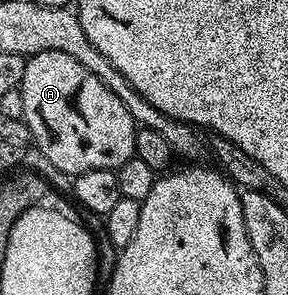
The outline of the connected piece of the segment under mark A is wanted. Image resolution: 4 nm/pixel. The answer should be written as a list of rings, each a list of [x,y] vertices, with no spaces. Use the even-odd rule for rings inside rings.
[[[44,51],[34,57],[26,58],[24,75],[21,83],[22,98],[24,99],[24,115],[22,120],[30,128],[33,144],[38,144],[40,152],[46,156],[46,161],[54,169],[62,173],[77,175],[93,169],[117,170],[127,159],[135,156],[134,135],[136,126],[132,115],[116,99],[116,95],[88,67],[76,63],[72,55],[64,55],[64,51]]]

